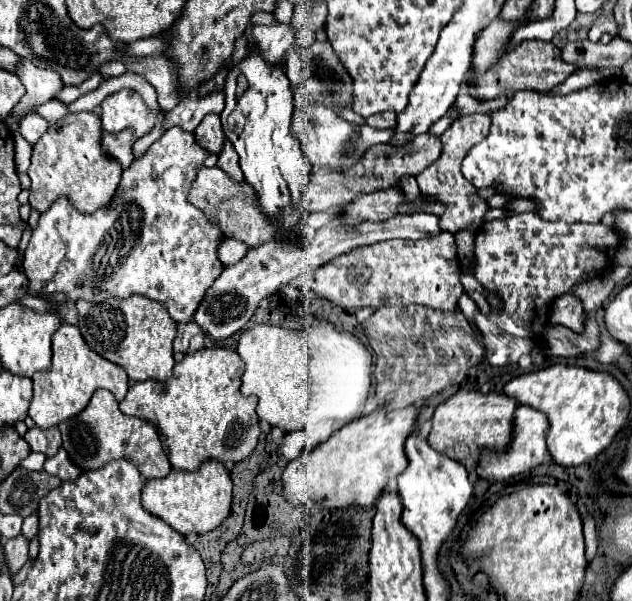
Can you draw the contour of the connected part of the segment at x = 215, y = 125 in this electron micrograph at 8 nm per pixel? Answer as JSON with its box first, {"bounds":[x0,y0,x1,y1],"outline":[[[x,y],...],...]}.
{"bounds":[195,115,225,155],"outline":[[[207,115],[199,127],[195,129],[195,139],[197,143],[211,155],[217,155],[225,143],[225,135],[221,129],[221,119],[219,115]]]}

